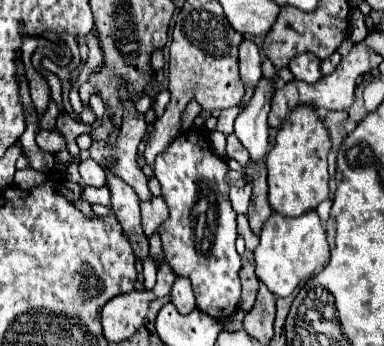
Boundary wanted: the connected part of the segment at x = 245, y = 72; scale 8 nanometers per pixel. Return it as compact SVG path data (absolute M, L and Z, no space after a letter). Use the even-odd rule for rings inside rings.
M243 40L239 48L239 68L241 68L241 80L243 84L249 84L257 88L259 80L263 78L261 72L261 58L259 48L251 40Z

